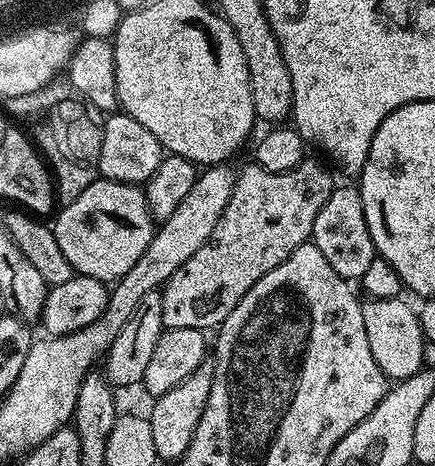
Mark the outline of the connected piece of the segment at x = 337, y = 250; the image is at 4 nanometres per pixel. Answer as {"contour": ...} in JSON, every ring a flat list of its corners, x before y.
{"contour":[[333,187,330,198,326,198,326,206,322,206,322,210,318,210,318,218,314,218,310,240,318,246,318,250,322,250,326,262,330,262,330,266,343,280,360,281,362,274,366,274,366,269,370,267,370,262,378,257,370,238,370,226,366,226,359,187]]}

